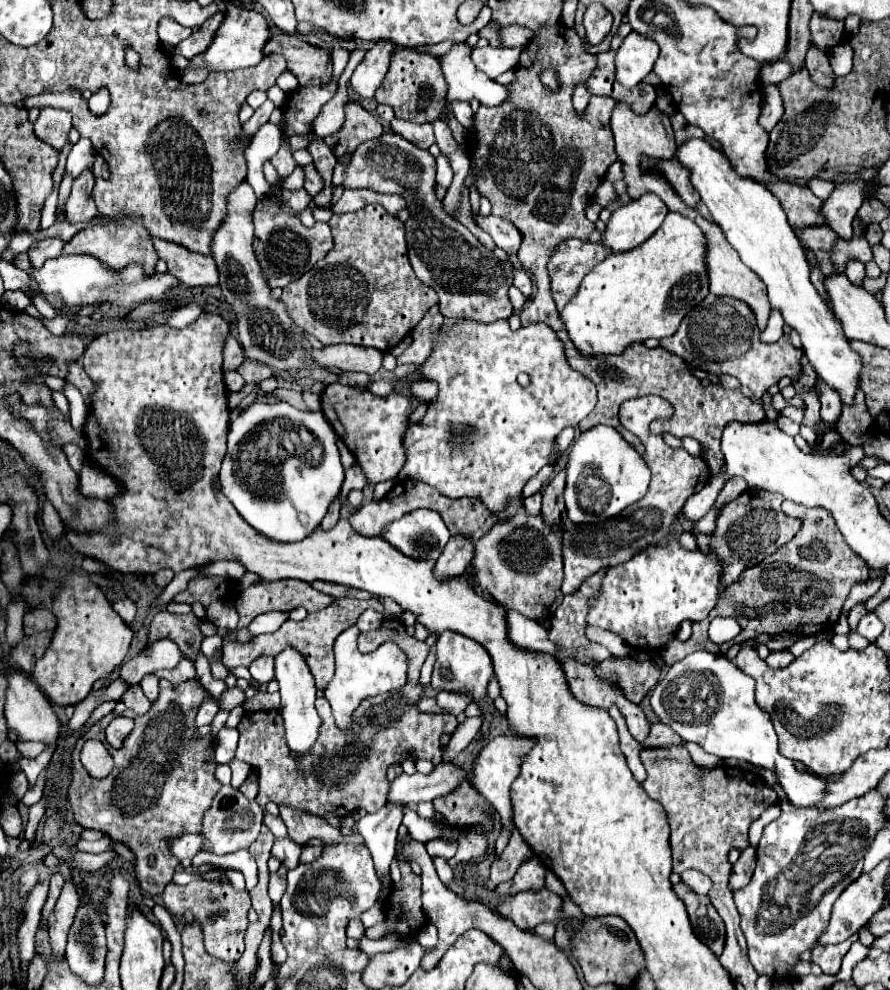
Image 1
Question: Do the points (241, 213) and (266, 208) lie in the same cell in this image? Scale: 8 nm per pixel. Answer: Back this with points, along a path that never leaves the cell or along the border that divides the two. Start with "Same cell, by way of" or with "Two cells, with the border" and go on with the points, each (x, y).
Two cells, with the border (258, 200), (252, 214), (254, 223), (253, 249), (257, 261), (259, 261), (264, 271), (265, 279), (268, 279), (269, 285), (272, 288)

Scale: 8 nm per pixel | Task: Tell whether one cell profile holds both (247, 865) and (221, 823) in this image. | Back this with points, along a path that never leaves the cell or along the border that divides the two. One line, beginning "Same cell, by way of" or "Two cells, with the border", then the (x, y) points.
Two cells, with the border (201, 851), (204, 851), (205, 853), (212, 853), (213, 855), (223, 856), (238, 852), (239, 850), (248, 849)

